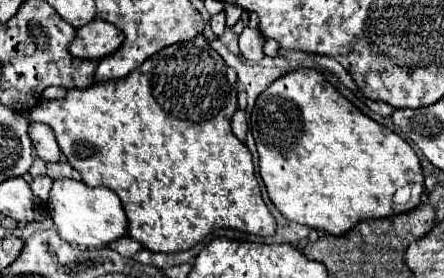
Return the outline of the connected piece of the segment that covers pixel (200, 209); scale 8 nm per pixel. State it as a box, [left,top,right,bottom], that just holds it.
[28,42,276,252]

